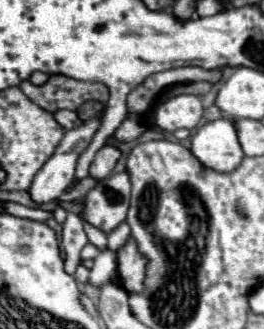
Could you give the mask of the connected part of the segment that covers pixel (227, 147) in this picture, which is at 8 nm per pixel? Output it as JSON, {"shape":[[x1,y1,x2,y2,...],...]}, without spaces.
{"shape":[[227,117,197,129,191,137,191,151,205,167,215,171,233,171,245,157,239,145,235,121]]}

